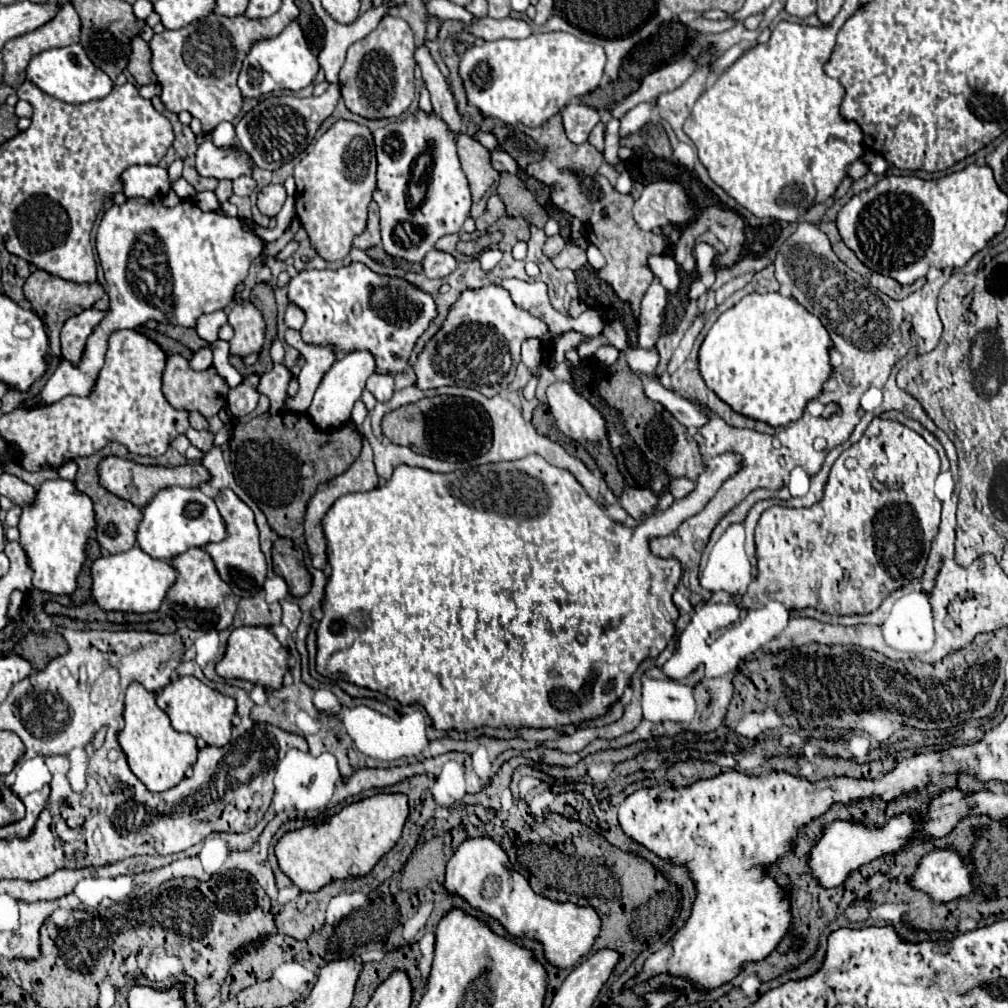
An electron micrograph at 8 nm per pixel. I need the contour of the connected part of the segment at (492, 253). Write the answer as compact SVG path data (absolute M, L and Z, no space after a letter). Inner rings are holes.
M488 248L488 250L484 250L484 252L480 254L480 264L482 264L482 268L484 268L486 272L492 270L500 260L502 260L502 252L500 252L498 248Z

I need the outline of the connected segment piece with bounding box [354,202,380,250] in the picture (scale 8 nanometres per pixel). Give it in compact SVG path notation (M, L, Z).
M370 202L368 206L368 224L366 224L366 230L356 236L354 240L354 246L360 248L360 250L366 250L370 246L378 246L380 244L380 226L378 226L378 208L374 202Z

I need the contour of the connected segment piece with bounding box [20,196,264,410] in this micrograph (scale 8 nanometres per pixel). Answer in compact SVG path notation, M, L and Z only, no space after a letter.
M154 196L150 200L146 198L128 198L124 204L112 204L98 226L95 249L104 268L104 276L108 282L108 294L110 294L110 312L100 322L100 326L94 330L94 334L88 338L86 354L82 364L76 368L70 362L62 360L54 374L48 378L46 386L34 396L20 404L20 408L36 408L46 406L62 400L68 394L86 396L96 380L98 370L104 364L106 354L106 340L114 330L122 328L140 328L148 320L156 322L170 322L180 324L186 328L196 326L196 318L206 312L224 310L234 300L236 286L244 282L248 276L250 264L256 256L260 256L264 248L264 240L258 238L252 232L246 232L242 228L240 218L230 218L220 212L204 212L194 202L180 202L178 206L164 206L160 196Z

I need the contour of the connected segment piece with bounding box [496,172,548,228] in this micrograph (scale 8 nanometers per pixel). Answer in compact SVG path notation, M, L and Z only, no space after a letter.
M500 172L500 184L496 188L500 200L506 206L508 216L520 216L528 220L530 224L544 228L548 214L546 210L536 202L532 192L522 184L518 176L512 176L510 172Z

